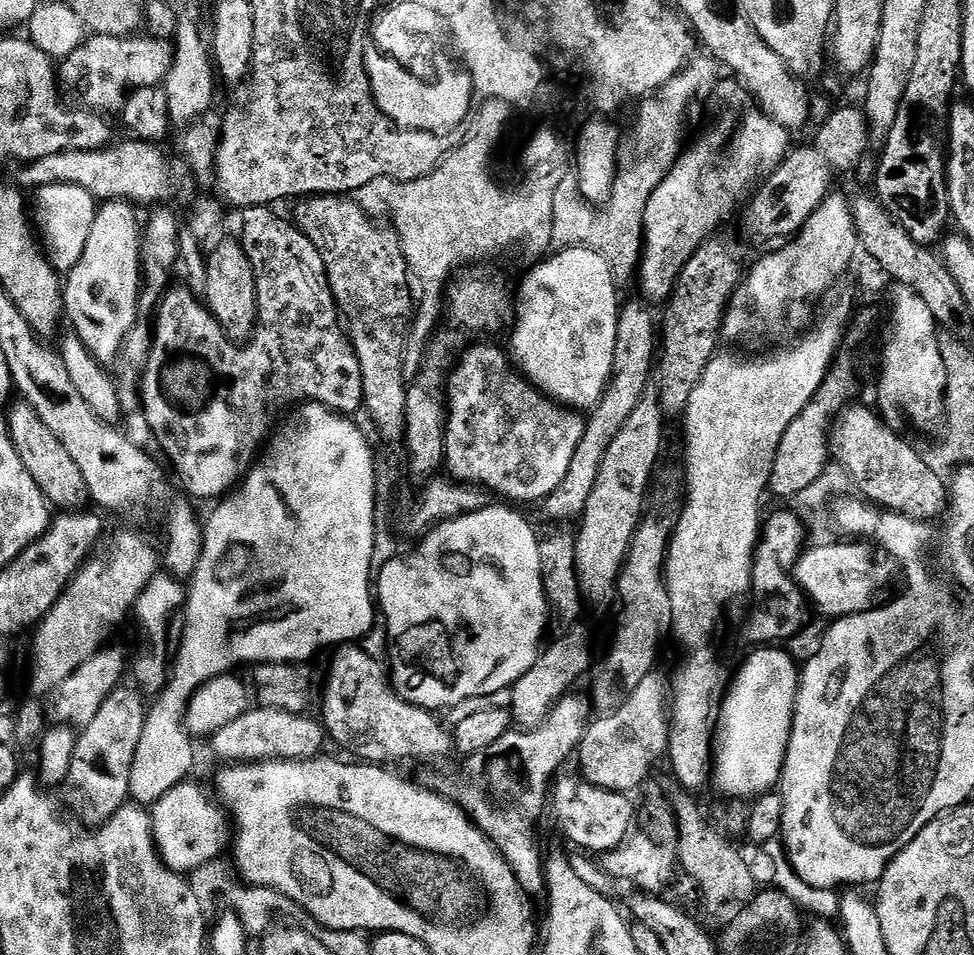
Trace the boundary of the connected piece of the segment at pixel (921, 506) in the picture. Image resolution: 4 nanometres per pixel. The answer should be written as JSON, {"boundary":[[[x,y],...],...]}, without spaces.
{"boundary":[[[849,407],[837,419],[830,440],[840,464],[852,475],[862,495],[881,509],[899,512],[914,520],[924,520],[924,512],[944,512],[950,508],[950,488],[920,457],[919,447],[907,444],[888,424],[883,424],[868,408]]]}

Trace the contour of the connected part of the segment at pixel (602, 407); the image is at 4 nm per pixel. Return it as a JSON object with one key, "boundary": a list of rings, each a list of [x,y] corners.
{"boundary":[[[647,299],[632,300],[620,310],[618,324],[618,342],[616,343],[616,362],[610,383],[595,405],[594,411],[587,417],[582,442],[574,452],[574,462],[570,462],[570,474],[562,480],[562,486],[549,494],[542,508],[548,511],[552,520],[572,520],[583,517],[590,496],[598,482],[602,464],[610,446],[626,426],[630,414],[638,402],[649,391],[648,383],[654,380],[654,365],[658,360],[658,316],[652,313],[653,305]]]}

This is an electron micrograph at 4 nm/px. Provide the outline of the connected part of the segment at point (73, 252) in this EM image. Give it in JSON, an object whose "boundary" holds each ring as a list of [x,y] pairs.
{"boundary":[[[51,184],[39,189],[36,196],[36,216],[34,212],[34,228],[42,241],[42,247],[52,267],[61,274],[71,272],[82,258],[82,250],[86,250],[86,242],[90,238],[90,230],[94,226],[94,218],[98,201],[86,190],[69,184]]]}

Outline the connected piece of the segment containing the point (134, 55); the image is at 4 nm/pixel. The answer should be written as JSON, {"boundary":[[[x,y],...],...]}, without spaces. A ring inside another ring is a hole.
{"boundary":[[[136,34],[131,38],[127,36],[98,36],[89,35],[84,44],[61,65],[58,80],[65,89],[68,88],[77,96],[83,107],[101,114],[108,112],[119,113],[123,109],[124,101],[128,99],[130,90],[142,87],[154,87],[163,85],[164,79],[172,68],[174,48],[167,40],[157,40],[156,37],[147,34]]]}

